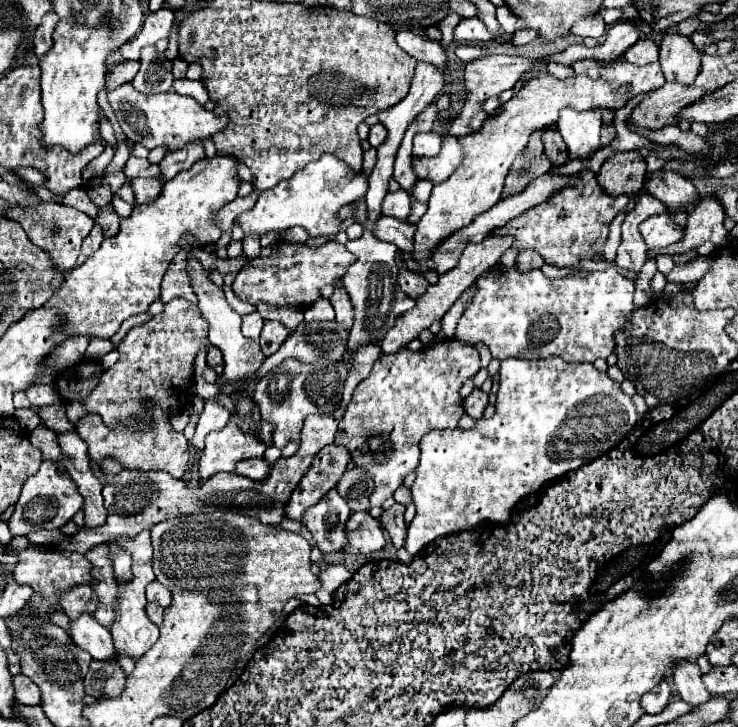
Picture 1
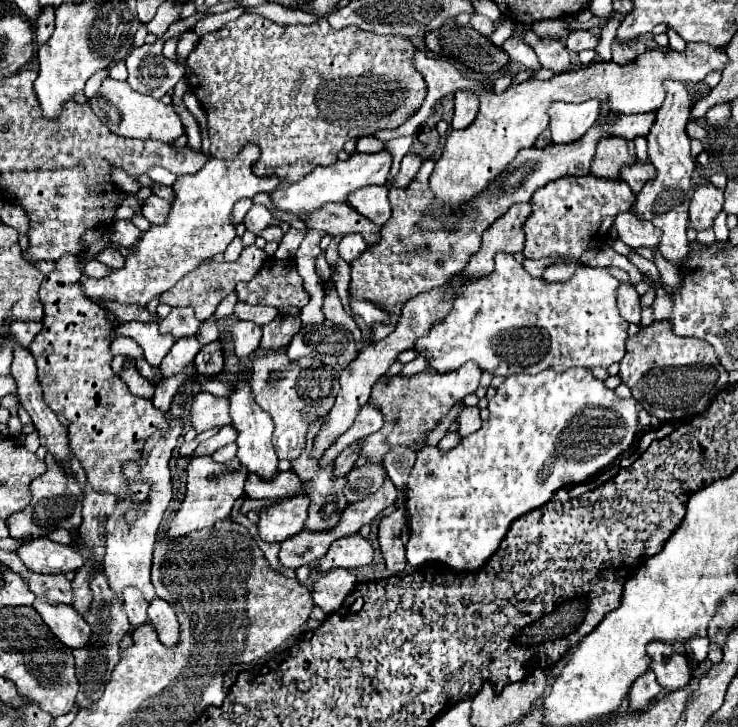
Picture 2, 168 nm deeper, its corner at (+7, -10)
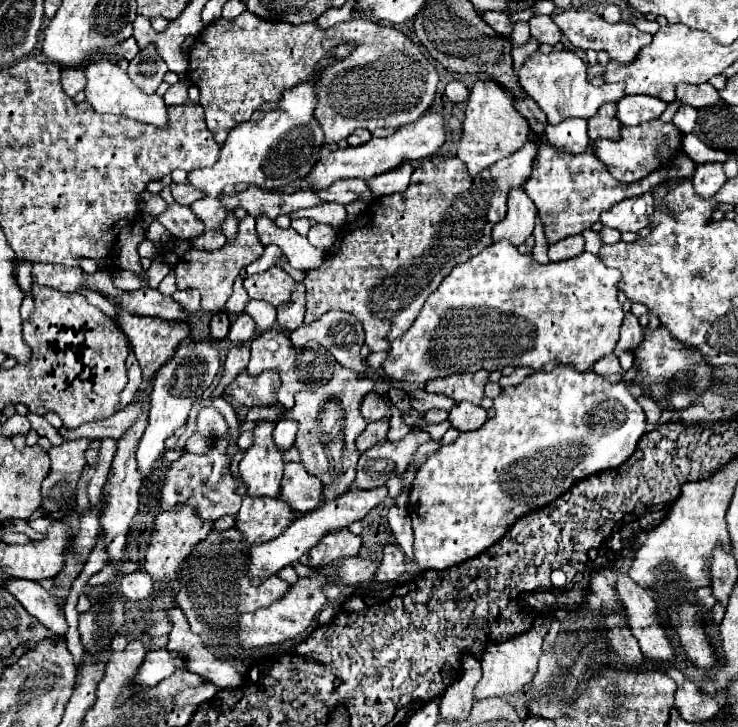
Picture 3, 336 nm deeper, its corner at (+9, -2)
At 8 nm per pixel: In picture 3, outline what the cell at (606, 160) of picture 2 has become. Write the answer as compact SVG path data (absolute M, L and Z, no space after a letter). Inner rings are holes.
M608 102L608 104L602 104L598 108L598 112L588 118L588 136L590 136L590 146L588 146L588 152L596 154L596 144L594 140L598 138L620 138L620 122L616 118L616 102Z

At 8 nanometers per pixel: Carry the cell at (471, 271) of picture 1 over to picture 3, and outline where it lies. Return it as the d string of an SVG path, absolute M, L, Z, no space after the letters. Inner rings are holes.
M514 188L507 199L506 218L492 228L492 242L508 240L514 246L524 244L536 222L536 206L522 188Z

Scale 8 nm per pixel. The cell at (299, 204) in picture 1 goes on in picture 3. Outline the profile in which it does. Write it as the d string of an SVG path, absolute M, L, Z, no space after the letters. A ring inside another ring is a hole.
M426 112L422 118L418 118L412 124L406 124L404 128L398 128L392 136L386 138L372 138L370 142L362 146L348 146L348 148L338 148L334 152L328 152L324 160L318 160L318 164L312 166L310 174L300 180L300 190L324 190L336 180L346 180L346 178L362 178L370 180L382 172L388 172L396 166L400 166L404 160L418 160L432 156L442 144L444 144L444 118L434 112Z

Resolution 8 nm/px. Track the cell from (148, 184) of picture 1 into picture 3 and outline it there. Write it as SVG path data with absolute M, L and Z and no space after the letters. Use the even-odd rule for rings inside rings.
M170 204L158 218L160 224L166 226L166 230L176 236L178 240L192 240L196 236L200 236L200 232L204 232L202 222L192 214L192 210L188 206L182 204Z

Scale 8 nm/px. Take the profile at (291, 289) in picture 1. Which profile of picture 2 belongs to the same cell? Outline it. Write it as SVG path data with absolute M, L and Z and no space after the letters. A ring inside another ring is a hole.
M268 258L262 270L250 280L236 288L238 300L246 304L264 304L278 310L296 306L304 308L308 304L308 294L304 292L302 278L292 260Z

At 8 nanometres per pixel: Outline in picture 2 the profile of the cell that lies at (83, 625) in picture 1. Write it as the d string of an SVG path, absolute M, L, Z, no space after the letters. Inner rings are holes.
M36 598L32 608L42 616L52 634L68 648L82 648L82 644L86 644L86 640L90 638L88 624L78 612L74 612L72 606L52 604L44 598Z

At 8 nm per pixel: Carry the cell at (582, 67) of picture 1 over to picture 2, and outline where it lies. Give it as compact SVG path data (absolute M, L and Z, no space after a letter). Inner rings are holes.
M516 25L514 35L521 34L524 41L534 48L534 52L536 52L542 68L552 68L556 74L566 72L566 70L570 68L568 50L566 50L566 46L562 44L562 40L540 38L540 36L536 36L532 30L524 32L522 28L522 25Z

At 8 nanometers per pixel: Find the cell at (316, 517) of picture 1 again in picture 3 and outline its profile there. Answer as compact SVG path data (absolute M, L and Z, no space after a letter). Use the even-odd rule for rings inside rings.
M340 368L326 386L298 392L294 396L294 408L284 414L284 418L298 422L296 448L300 452L300 462L308 474L316 476L324 484L324 502L332 502L336 500L336 496L342 496L354 482L356 462L360 456L354 448L354 440L366 428L358 406L362 396L374 386L376 380L358 378L352 370Z

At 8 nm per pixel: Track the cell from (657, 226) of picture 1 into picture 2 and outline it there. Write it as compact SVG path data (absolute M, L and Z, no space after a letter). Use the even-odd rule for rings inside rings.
M632 210L620 212L614 220L614 228L618 232L618 238L630 248L646 246L646 248L654 250L662 236L662 232L654 224L650 224L642 218L636 218Z

